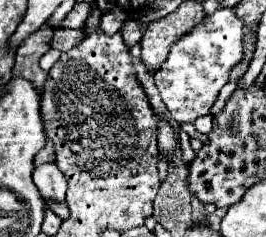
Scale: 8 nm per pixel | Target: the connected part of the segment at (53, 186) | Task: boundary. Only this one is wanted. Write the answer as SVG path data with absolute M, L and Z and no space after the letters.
M55 163L39 165L33 171L33 183L45 201L65 201L67 179L63 177Z

